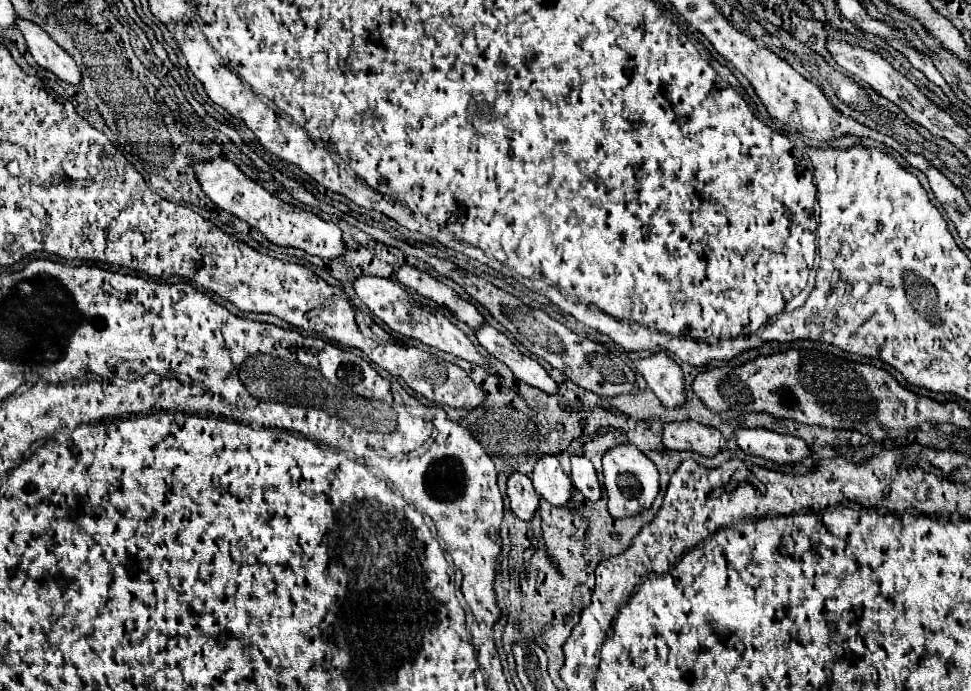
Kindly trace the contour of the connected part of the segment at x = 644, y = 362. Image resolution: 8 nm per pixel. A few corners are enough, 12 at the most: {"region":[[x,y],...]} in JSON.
{"region":[[666,352],[636,370],[664,406],[684,404],[684,374]]}

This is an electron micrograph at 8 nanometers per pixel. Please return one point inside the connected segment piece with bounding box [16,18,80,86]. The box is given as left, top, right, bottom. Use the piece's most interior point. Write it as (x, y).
(46, 52)

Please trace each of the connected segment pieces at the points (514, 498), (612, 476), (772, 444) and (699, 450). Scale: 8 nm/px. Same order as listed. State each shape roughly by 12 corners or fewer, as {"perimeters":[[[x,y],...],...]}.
{"perimeters":[[[530,476],[508,478],[512,512],[530,520],[538,508],[538,494]],[[634,444],[604,452],[614,518],[650,508],[658,470]],[[738,428],[746,454],[780,464],[810,454],[804,440],[766,428]],[[696,420],[668,422],[662,444],[714,456],[722,432]]]}

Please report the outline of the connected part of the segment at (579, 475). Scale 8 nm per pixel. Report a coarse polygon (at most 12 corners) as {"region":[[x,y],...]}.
{"region":[[572,456],[572,482],[588,500],[598,500],[602,488],[592,462]]}

